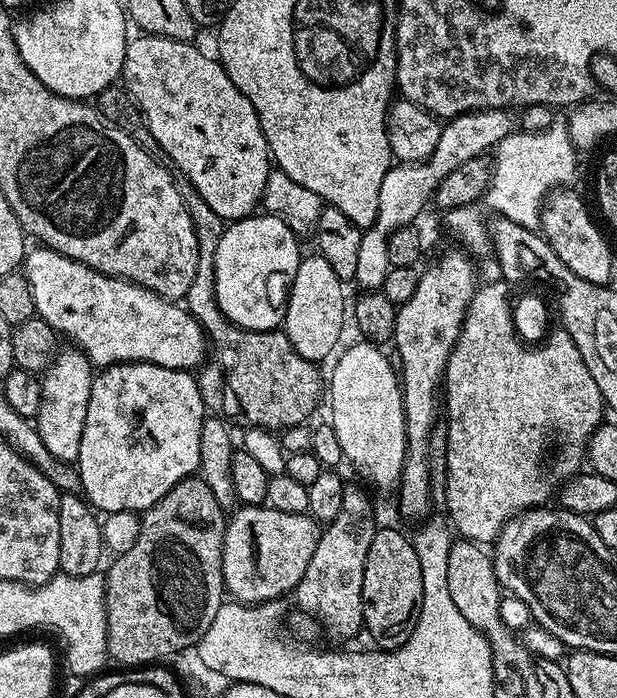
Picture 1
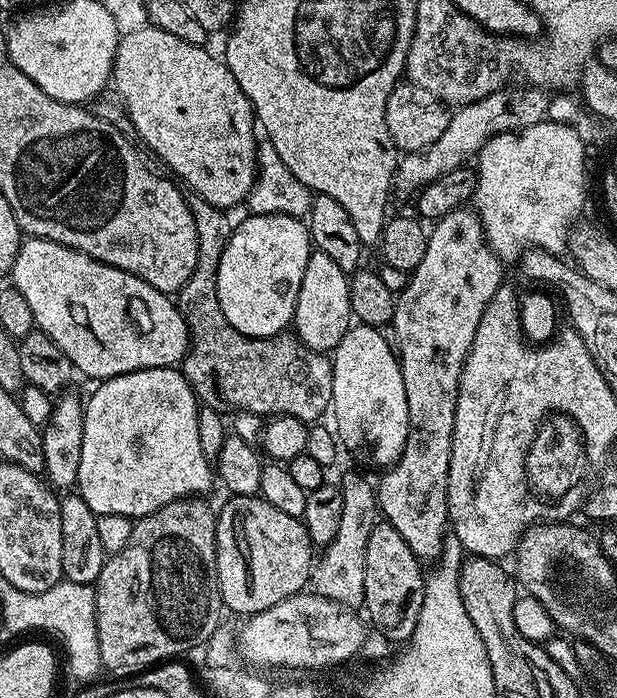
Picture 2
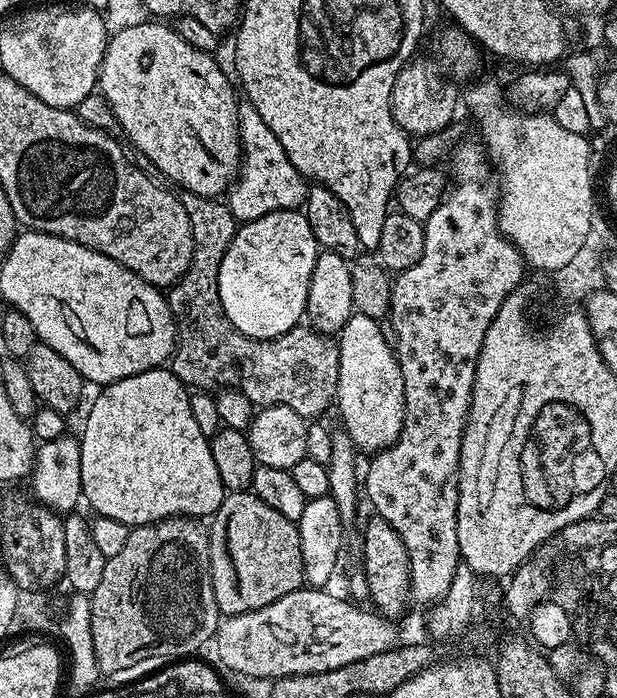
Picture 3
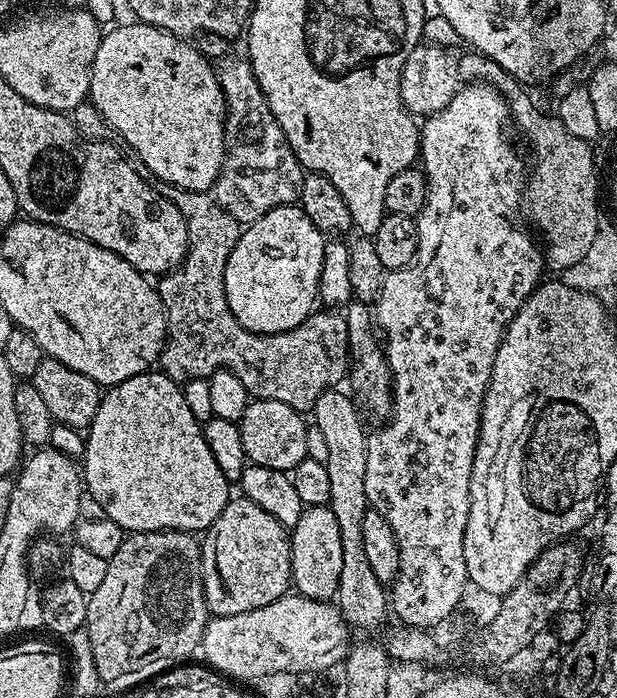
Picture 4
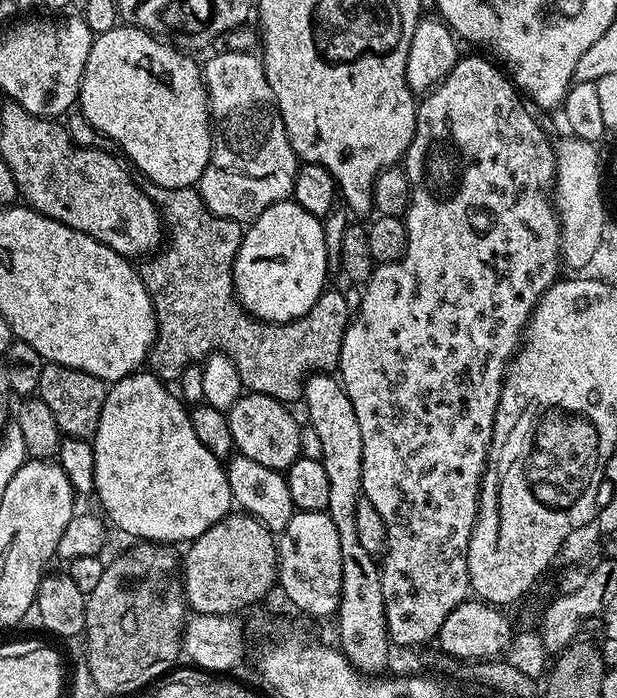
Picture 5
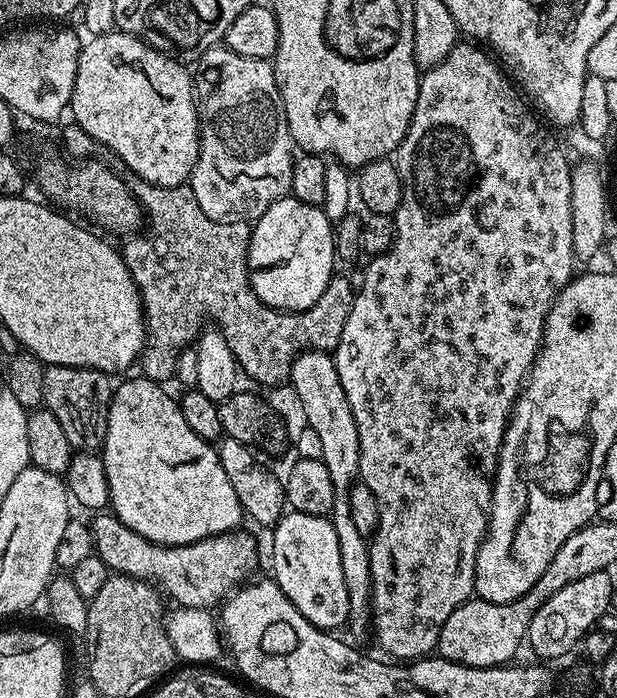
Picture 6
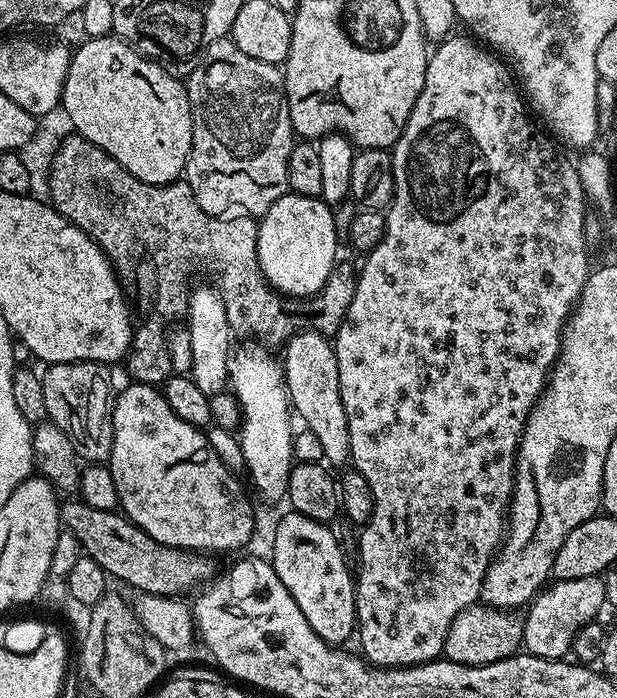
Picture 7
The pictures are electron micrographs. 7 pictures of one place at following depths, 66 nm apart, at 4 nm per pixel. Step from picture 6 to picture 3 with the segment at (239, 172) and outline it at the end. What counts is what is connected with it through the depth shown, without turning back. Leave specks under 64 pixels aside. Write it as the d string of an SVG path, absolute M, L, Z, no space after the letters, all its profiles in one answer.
M247 102L238 110L240 123L240 175L236 177L226 193L226 203L237 221L257 220L271 212L281 212L287 208L296 210L308 197L309 181L296 169L294 162L286 158L282 142L274 138L274 130L262 122L262 114Z

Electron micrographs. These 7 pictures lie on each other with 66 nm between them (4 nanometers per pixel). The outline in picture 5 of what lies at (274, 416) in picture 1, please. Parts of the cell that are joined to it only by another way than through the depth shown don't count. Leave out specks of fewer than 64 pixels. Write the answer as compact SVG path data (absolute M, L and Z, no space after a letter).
M149 183L146 191L148 197L158 205L170 237L167 241L168 249L166 244L163 250L145 259L141 263L145 264L138 268L156 308L156 340L148 352L147 371L159 380L176 382L191 364L203 362L213 352L221 351L232 359L234 366L238 366L238 374L247 391L266 394L275 400L293 402L292 400L299 401L303 397L304 383L309 376L328 374L339 369L340 343L350 323L350 311L343 291L324 291L305 316L285 324L268 324L265 320L248 315L236 297L236 287L232 281L232 267L244 237L241 221L216 216L205 206L204 199L195 187L163 188Z

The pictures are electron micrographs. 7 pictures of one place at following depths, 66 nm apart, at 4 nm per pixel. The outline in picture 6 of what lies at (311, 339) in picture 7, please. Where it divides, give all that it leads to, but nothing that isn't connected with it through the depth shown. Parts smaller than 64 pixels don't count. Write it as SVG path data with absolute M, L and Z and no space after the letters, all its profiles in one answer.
M309 350L300 353L292 363L290 385L296 391L296 400L304 411L303 423L319 435L322 442L320 460L330 473L330 482L334 482L336 501L332 507L331 521L338 534L338 555L342 557L342 579L346 581L346 594L350 597L350 614L347 627L360 636L370 628L372 618L372 575L370 574L369 541L358 534L354 518L350 518L348 492L357 483L360 475L360 447L358 446L358 426L346 402L346 390L338 378L335 359L327 352Z

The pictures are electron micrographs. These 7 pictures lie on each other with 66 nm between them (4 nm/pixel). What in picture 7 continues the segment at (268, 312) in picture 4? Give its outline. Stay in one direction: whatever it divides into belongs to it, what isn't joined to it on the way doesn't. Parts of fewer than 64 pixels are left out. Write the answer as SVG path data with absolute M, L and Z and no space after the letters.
M289 191L270 210L259 217L256 230L256 249L258 262L264 279L277 292L288 298L311 298L322 290L322 286L330 278L334 265L337 263L336 227L334 226L334 212L329 205L315 196L299 196L297 192Z

